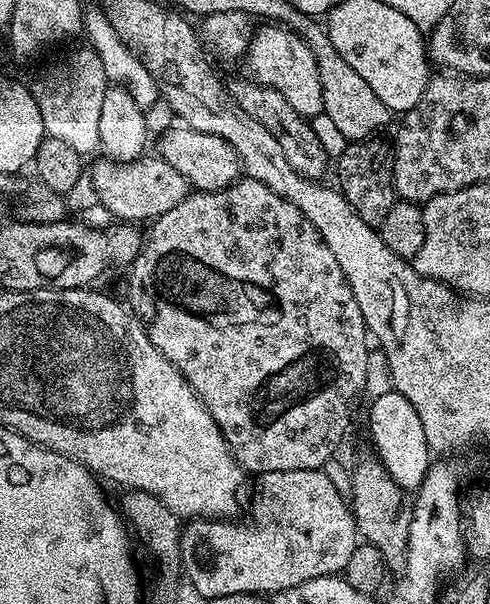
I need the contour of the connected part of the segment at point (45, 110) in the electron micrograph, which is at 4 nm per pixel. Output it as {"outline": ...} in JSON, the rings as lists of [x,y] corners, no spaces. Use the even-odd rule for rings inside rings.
{"outline":[[[90,47],[77,49],[65,57],[54,69],[45,73],[38,85],[32,86],[33,97],[37,100],[39,115],[43,119],[46,134],[62,143],[75,147],[82,155],[89,155],[99,146],[99,117],[107,90],[107,78],[99,55]]]}

